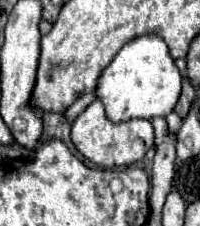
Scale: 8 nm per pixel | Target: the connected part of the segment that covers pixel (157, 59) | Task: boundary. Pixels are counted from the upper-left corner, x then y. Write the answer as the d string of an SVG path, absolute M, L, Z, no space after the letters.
M141 35L129 41L101 73L97 83L97 99L103 101L111 121L167 117L181 93L181 73L169 53L167 43L159 35Z

